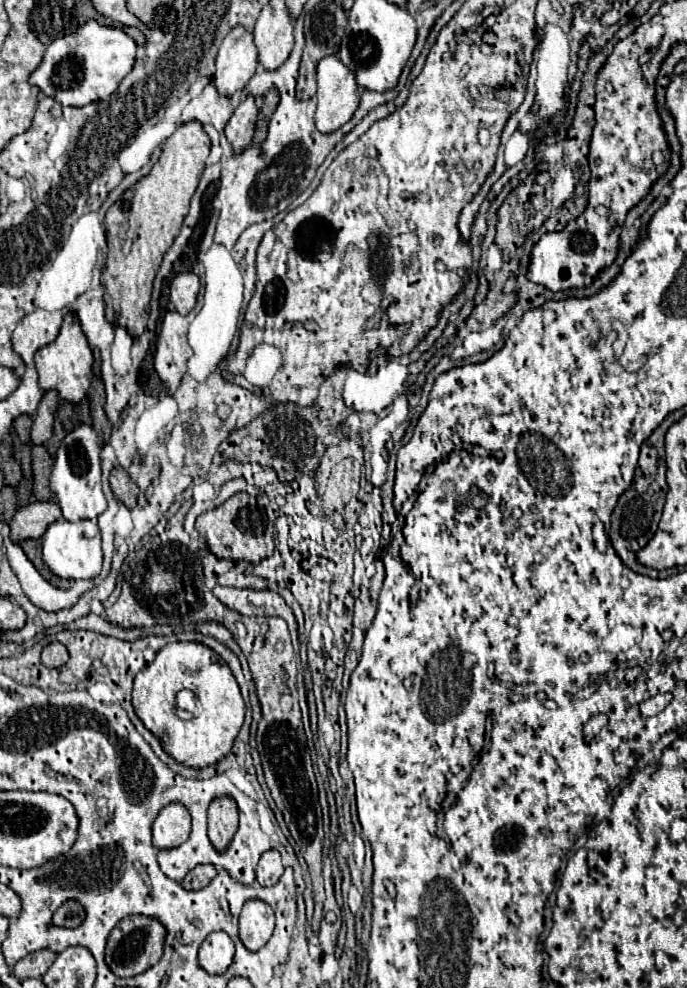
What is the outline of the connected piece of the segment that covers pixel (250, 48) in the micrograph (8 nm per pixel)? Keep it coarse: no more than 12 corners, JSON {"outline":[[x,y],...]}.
{"outline":[[231,29],[213,75],[219,95],[243,91],[257,69],[253,35]]}

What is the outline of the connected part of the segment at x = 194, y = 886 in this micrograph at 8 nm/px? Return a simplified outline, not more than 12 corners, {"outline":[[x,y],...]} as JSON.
{"outline":[[199,865],[185,875],[187,891],[207,887],[217,871],[213,865]]}

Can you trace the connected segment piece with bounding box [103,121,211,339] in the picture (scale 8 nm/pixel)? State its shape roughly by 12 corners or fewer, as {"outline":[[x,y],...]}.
{"outline":[[177,127],[105,215],[105,317],[135,339],[211,141]]}

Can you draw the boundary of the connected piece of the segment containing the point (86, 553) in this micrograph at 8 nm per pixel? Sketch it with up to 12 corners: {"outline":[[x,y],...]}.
{"outline":[[55,521],[43,561],[61,579],[101,573],[93,521]]}

